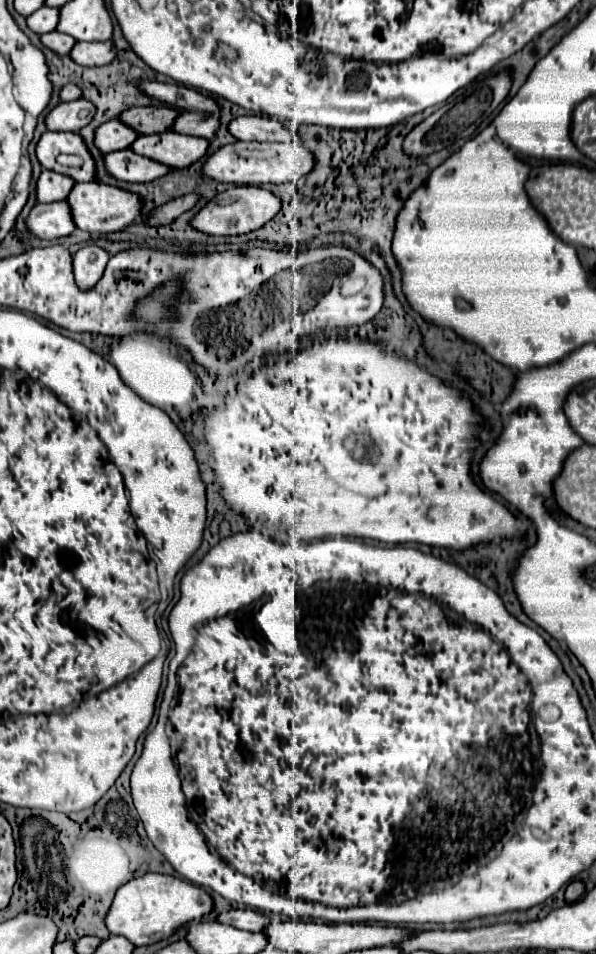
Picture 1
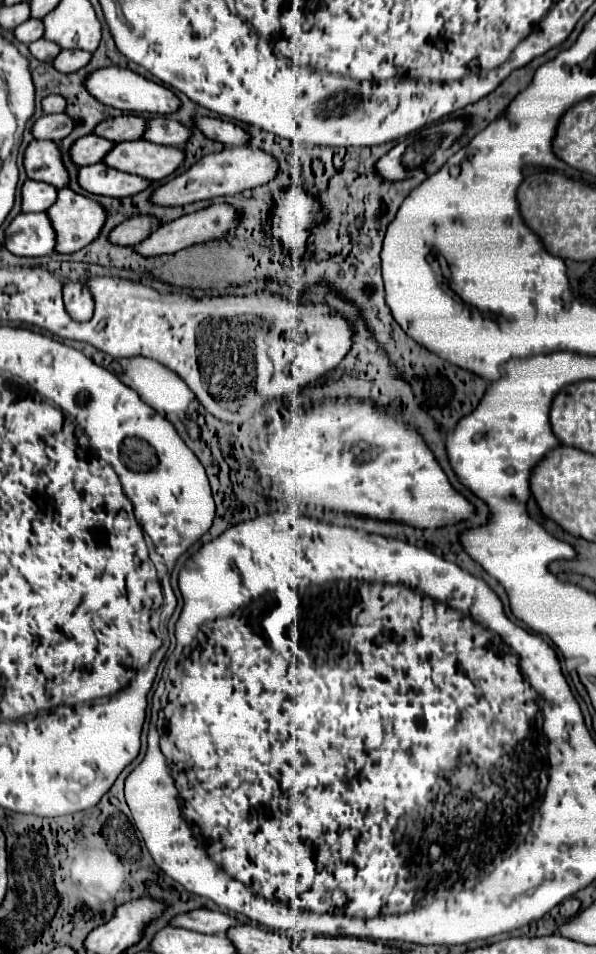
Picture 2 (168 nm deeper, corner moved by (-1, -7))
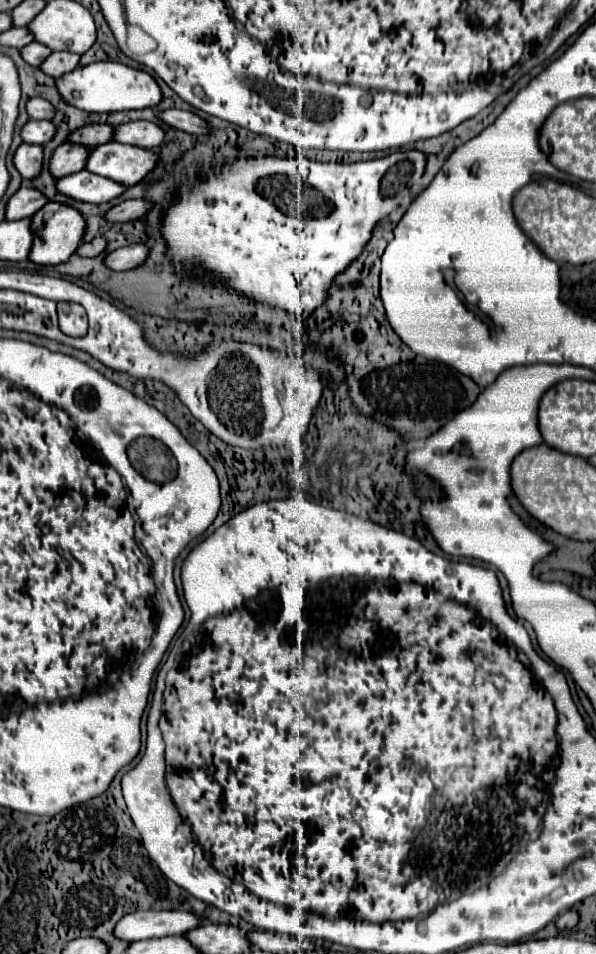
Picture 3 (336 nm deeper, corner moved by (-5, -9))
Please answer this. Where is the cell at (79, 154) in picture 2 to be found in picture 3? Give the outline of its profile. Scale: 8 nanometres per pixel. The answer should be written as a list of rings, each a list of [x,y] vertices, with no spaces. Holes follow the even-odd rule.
[[[71,143],[59,145],[49,159],[51,177],[61,179],[65,175],[81,171],[87,161],[87,155],[89,155],[87,147],[79,147],[79,145],[71,145]]]

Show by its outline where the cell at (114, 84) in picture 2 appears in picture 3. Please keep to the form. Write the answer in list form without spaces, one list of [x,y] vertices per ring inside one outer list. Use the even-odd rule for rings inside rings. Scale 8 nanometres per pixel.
[[[97,61],[85,67],[77,67],[75,71],[59,77],[55,83],[65,103],[79,107],[87,113],[115,113],[115,111],[129,111],[129,109],[145,109],[145,107],[155,107],[161,101],[161,89],[149,73],[115,61]]]

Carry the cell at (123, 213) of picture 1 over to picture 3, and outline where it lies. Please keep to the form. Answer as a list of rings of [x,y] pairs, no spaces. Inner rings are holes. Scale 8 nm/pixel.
[[[45,203],[31,217],[31,229],[41,239],[41,243],[31,247],[31,255],[27,259],[33,261],[33,263],[39,263],[39,265],[59,265],[63,261],[67,261],[75,253],[77,245],[81,243],[85,227],[87,225],[85,225],[83,215],[79,211],[75,211],[73,207],[67,207],[67,205],[61,205],[61,203]]]

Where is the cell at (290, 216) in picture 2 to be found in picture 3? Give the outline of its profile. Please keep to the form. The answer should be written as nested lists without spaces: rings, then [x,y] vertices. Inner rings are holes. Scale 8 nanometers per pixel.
[[[411,149],[351,165],[319,163],[307,157],[241,157],[227,165],[205,167],[197,179],[179,183],[173,201],[163,209],[159,231],[167,245],[165,255],[177,271],[287,311],[303,325],[327,301],[335,275],[341,275],[363,253],[375,223],[393,213],[409,191],[409,181],[423,175],[425,159],[421,151]]]

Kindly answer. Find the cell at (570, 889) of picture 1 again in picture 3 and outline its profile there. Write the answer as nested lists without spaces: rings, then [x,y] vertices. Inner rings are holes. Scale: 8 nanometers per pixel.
[[[569,909],[569,911],[565,911],[563,915],[559,915],[559,917],[557,917],[555,925],[557,925],[557,929],[559,929],[559,931],[563,931],[563,929],[573,929],[573,927],[577,925],[577,921],[579,921],[577,911]]]

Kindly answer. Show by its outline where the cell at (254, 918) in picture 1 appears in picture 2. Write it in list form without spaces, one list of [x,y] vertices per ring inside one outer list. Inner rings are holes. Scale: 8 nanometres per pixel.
[[[197,909],[197,911],[175,917],[171,925],[185,927],[185,929],[191,929],[191,931],[197,931],[197,933],[221,935],[221,933],[227,933],[231,927],[235,927],[237,919],[227,915],[227,913],[221,913],[221,911]]]

